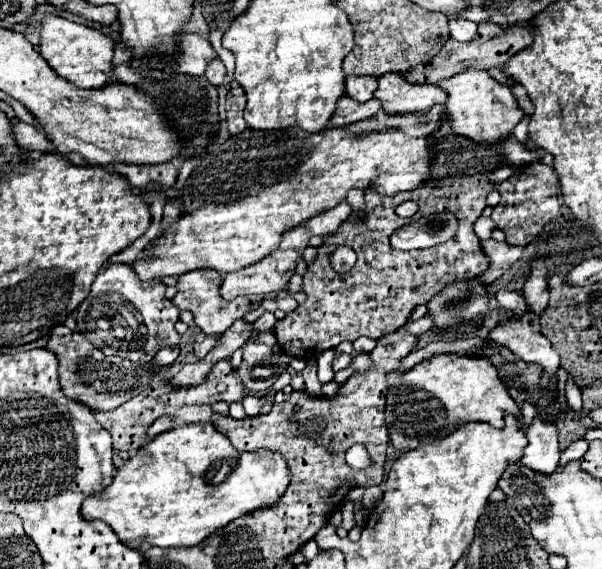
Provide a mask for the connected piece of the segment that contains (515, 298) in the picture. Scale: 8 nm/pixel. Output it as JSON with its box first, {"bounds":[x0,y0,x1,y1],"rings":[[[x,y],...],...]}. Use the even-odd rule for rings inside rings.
{"bounds":[495,292,527,316],"rings":[[[495,292],[495,298],[505,310],[511,310],[517,316],[521,312],[525,312],[525,308],[527,308],[527,304],[523,302],[523,298],[517,292]]]}

